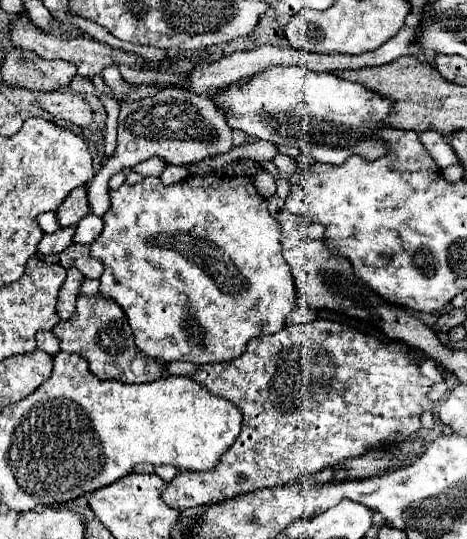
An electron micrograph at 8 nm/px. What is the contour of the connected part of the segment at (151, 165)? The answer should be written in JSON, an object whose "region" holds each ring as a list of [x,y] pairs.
{"region":[[[150,158],[150,160],[144,160],[144,162],[136,164],[136,166],[132,166],[132,170],[138,172],[138,174],[142,174],[142,176],[160,176],[162,170],[164,170],[164,166],[166,166],[164,160]]]}

